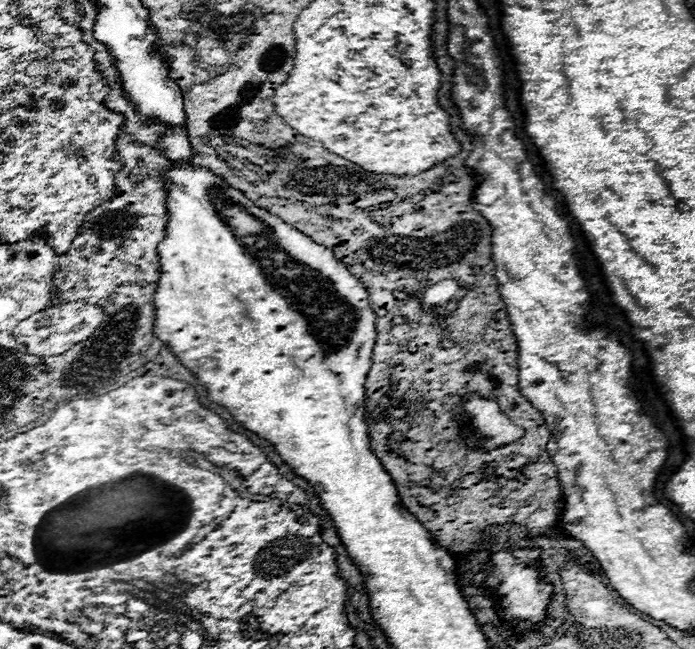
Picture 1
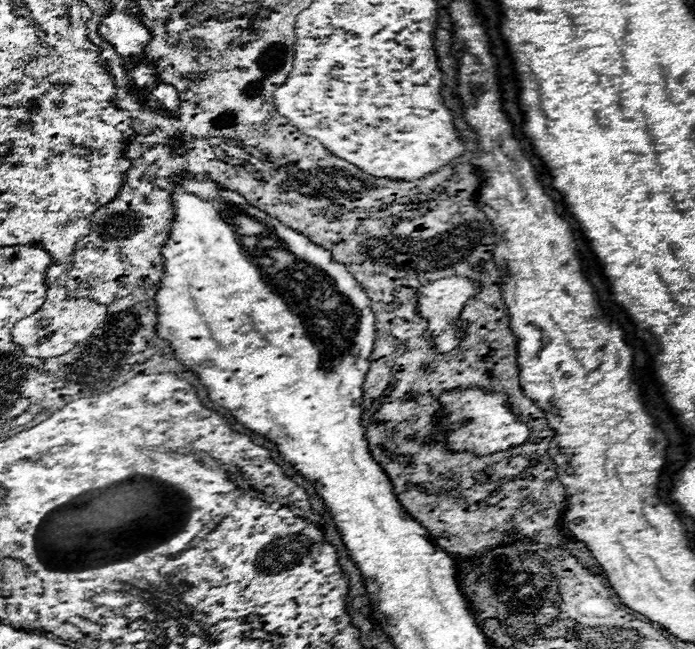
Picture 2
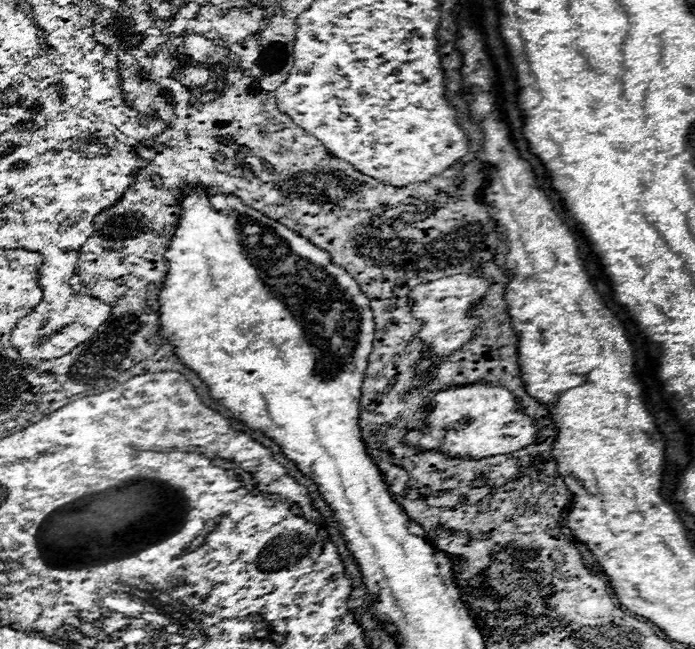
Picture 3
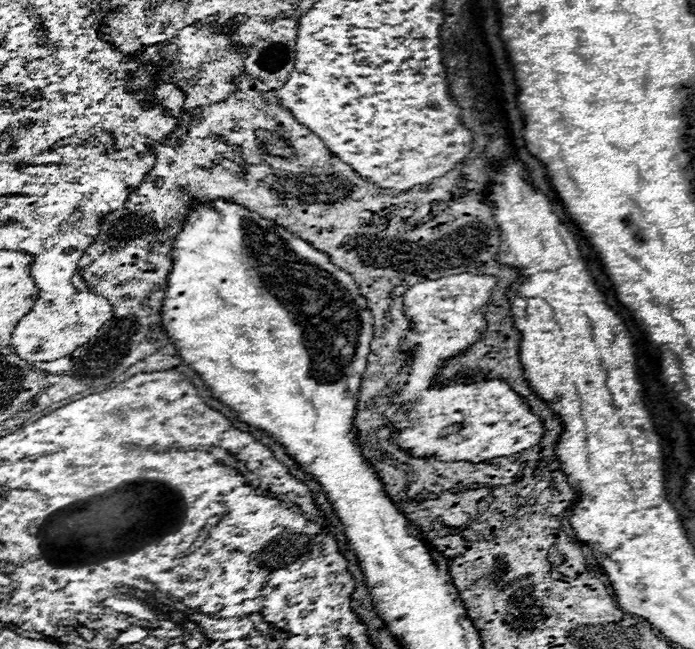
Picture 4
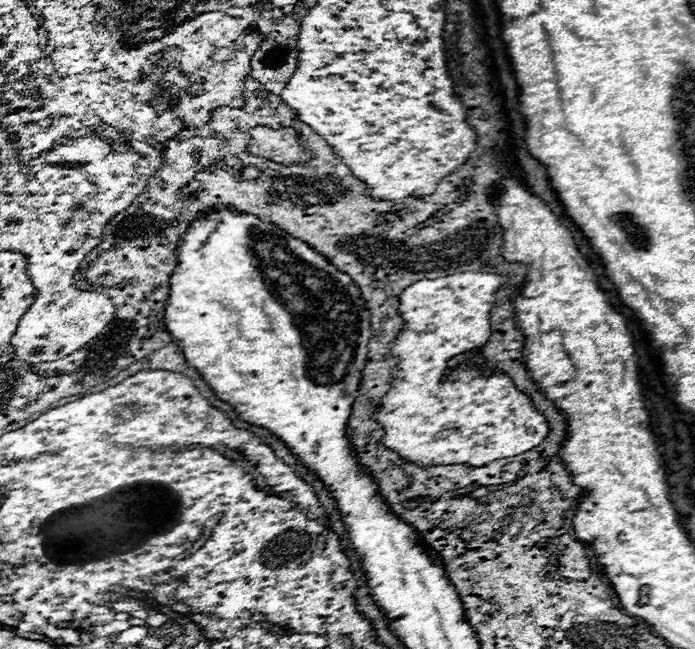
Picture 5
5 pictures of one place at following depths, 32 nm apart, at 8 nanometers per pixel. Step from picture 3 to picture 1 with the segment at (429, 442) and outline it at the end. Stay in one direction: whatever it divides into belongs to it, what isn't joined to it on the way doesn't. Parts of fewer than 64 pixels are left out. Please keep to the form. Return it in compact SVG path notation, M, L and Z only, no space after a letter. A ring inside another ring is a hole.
M480 396L468 398L466 414L472 416L472 426L478 428L476 434L490 438L490 442L486 444L488 450L494 446L518 440L524 434L522 428L516 428L508 422L508 418L498 410L496 402L482 400Z

